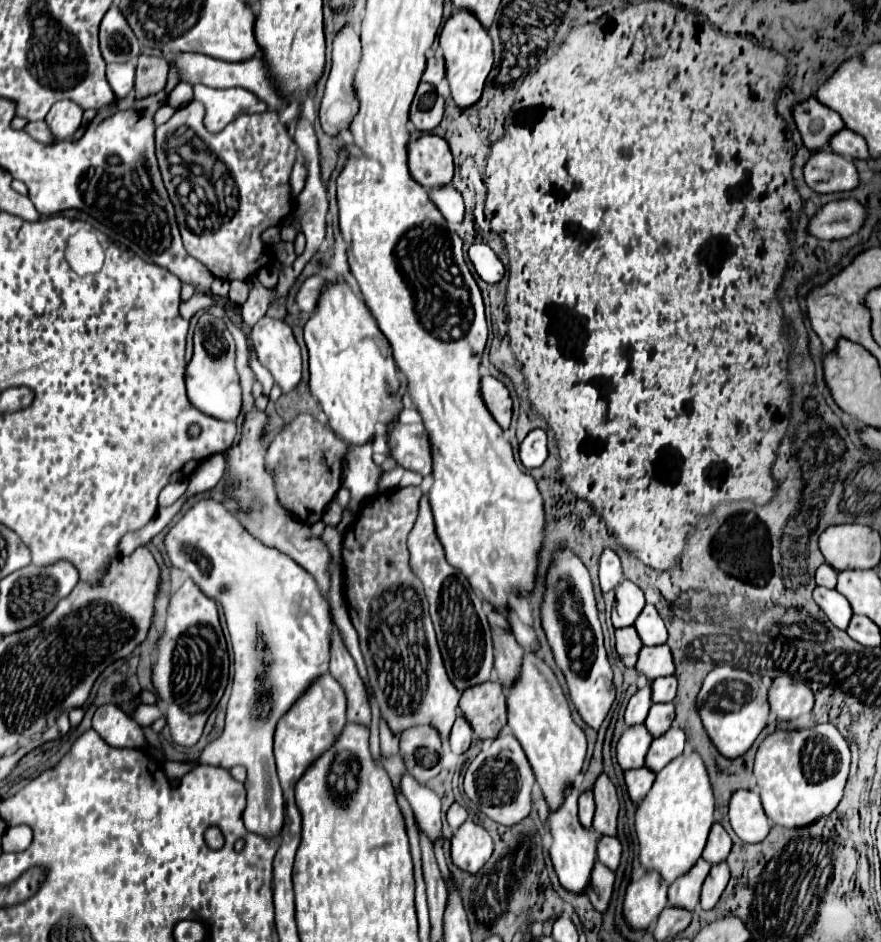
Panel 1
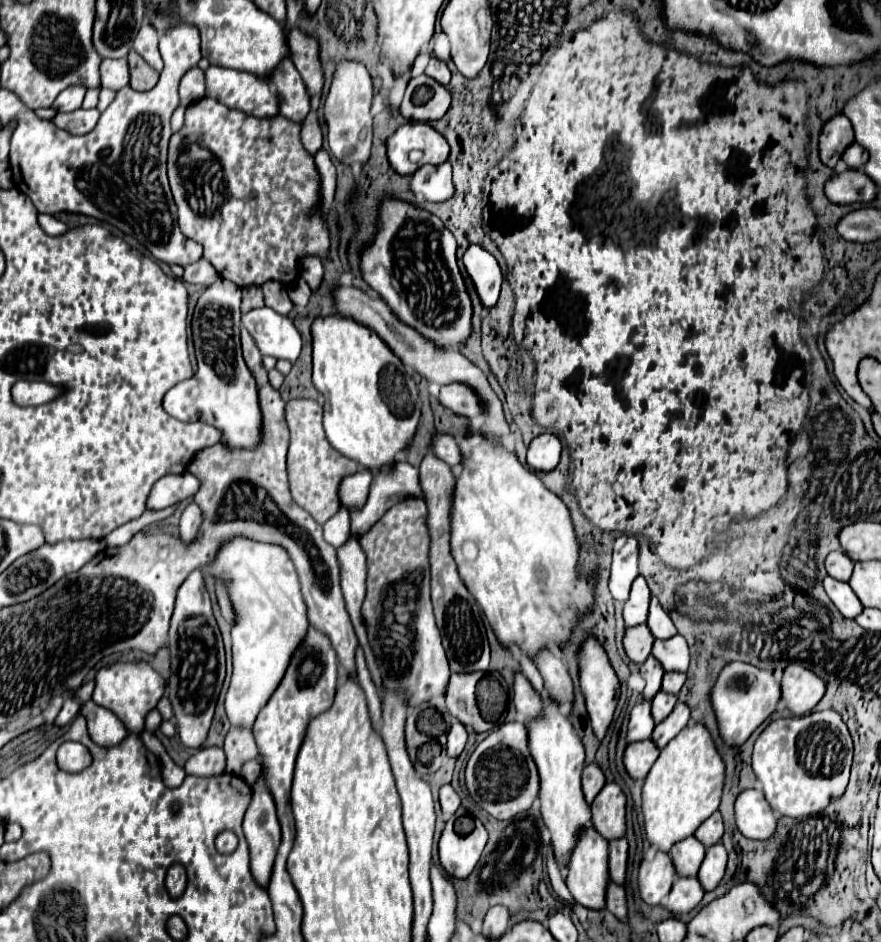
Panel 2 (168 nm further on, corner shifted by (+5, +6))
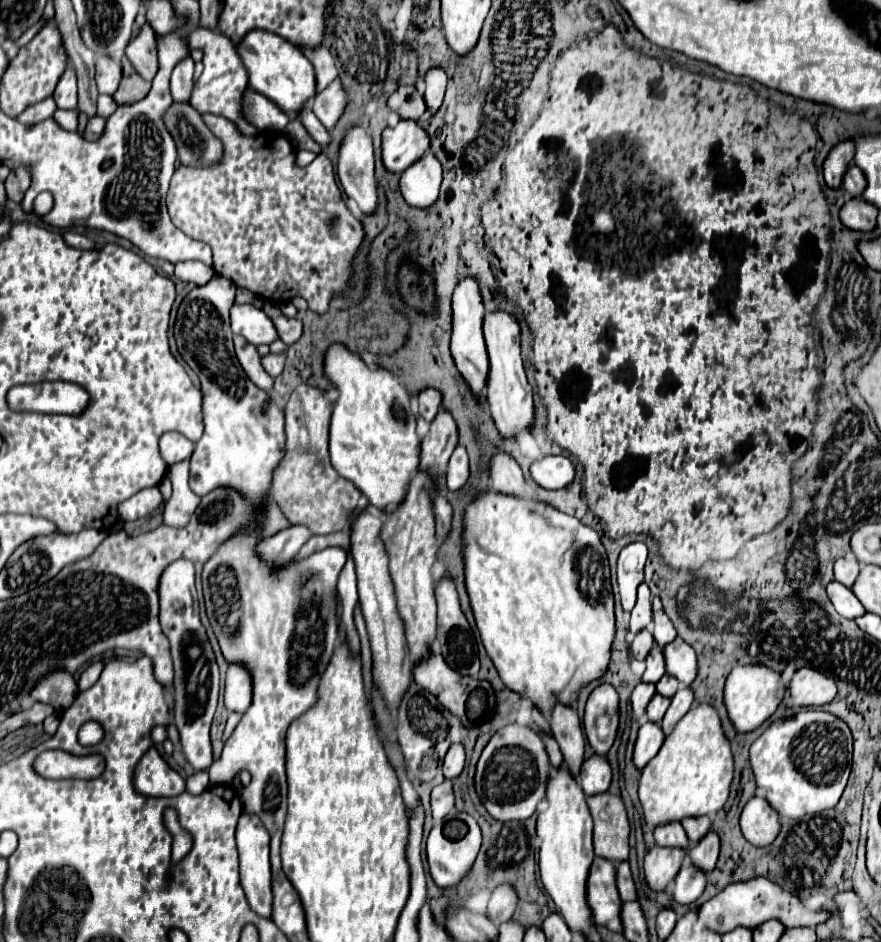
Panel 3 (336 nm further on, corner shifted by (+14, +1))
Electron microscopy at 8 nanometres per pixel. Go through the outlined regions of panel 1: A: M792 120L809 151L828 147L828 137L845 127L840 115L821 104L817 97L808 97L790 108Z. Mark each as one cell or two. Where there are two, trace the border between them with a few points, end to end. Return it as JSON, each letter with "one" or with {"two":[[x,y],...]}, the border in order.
{"A":"one"}

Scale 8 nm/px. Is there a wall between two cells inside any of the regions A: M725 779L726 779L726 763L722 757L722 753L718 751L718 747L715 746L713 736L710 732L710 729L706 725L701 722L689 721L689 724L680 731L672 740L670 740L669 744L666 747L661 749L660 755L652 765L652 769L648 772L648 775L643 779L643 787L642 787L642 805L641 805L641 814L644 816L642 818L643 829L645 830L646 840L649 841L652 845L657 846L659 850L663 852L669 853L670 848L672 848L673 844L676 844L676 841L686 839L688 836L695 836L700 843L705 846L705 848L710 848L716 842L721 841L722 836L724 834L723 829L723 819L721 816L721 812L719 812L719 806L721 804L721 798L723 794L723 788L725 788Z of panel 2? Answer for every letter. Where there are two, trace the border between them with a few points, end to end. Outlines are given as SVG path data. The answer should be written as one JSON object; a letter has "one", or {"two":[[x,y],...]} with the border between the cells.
{"A":{"two":[[718,811],[716,810],[707,817],[696,828],[693,835]]}}

